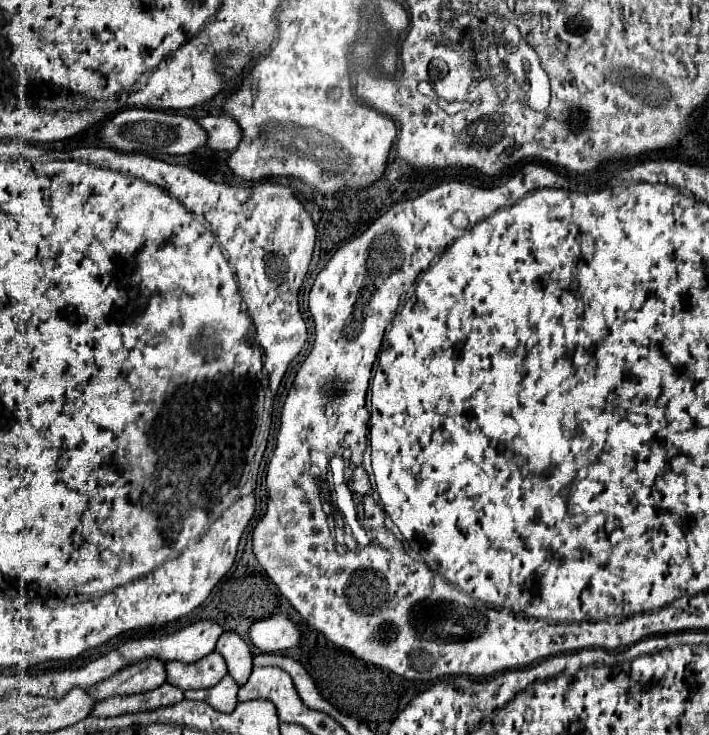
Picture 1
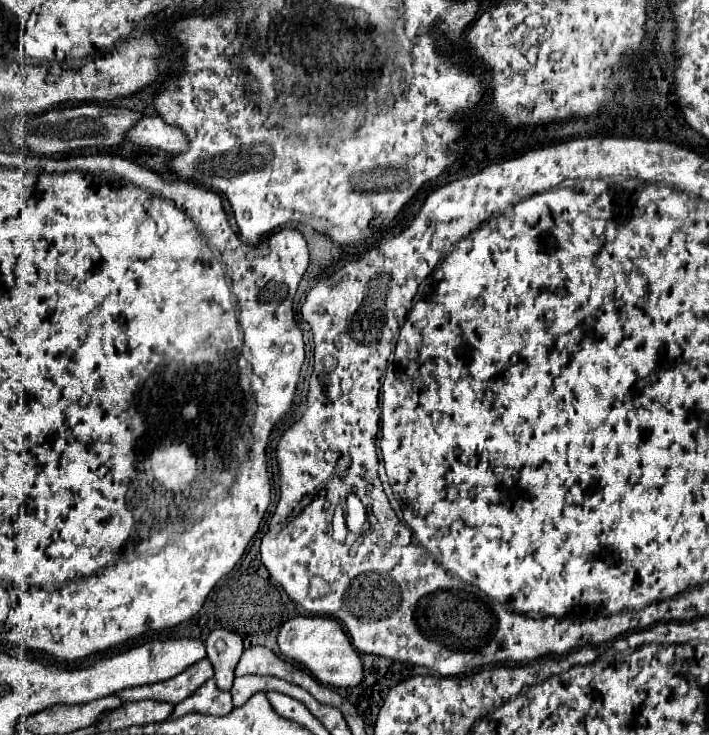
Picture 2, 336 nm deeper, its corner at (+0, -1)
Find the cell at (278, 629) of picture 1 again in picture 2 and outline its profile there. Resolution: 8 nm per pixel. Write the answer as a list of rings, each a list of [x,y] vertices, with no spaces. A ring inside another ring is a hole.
[[[294,617],[282,625],[282,629],[278,633],[278,647],[280,647],[282,655],[308,667],[308,671],[312,671],[312,675],[324,685],[354,687],[364,677],[362,661],[336,619]]]

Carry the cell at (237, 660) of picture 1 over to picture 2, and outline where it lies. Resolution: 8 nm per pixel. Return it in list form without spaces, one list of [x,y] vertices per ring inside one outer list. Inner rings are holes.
[[[216,629],[206,639],[206,651],[208,659],[214,665],[214,679],[218,689],[230,691],[234,681],[234,669],[244,653],[242,637],[226,629]]]

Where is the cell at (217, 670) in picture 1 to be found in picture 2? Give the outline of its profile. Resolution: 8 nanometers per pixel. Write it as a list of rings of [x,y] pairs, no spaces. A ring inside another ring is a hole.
[[[202,659],[194,665],[190,665],[184,673],[180,673],[178,677],[172,677],[170,681],[162,681],[162,683],[152,683],[152,685],[144,685],[144,687],[132,687],[126,691],[120,691],[118,697],[128,701],[142,701],[142,699],[160,699],[160,701],[168,701],[172,705],[184,701],[186,697],[190,697],[202,683],[206,683],[208,679],[214,677],[214,669],[212,663],[208,659]]]

